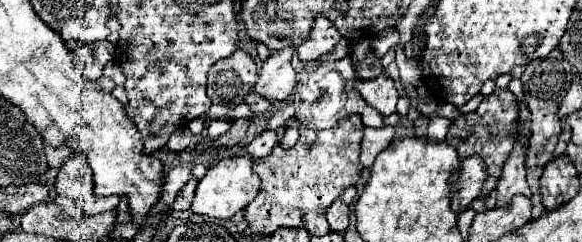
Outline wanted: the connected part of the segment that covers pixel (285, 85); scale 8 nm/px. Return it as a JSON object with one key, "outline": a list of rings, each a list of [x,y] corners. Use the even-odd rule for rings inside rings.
{"outline":[[[284,48],[284,50],[274,50],[270,58],[262,64],[260,78],[254,86],[254,90],[266,98],[266,100],[284,100],[290,96],[290,92],[296,86],[296,72],[290,64],[292,54],[296,48]]]}

